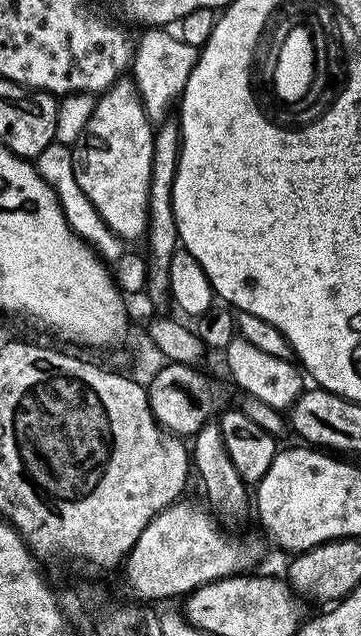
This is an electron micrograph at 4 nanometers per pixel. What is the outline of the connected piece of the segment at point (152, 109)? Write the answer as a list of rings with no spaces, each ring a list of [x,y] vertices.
[[[146,28],[140,41],[136,42],[131,66],[131,78],[135,82],[143,107],[153,121],[164,120],[170,105],[178,100],[188,83],[189,74],[199,60],[198,48],[189,46],[166,28]]]

